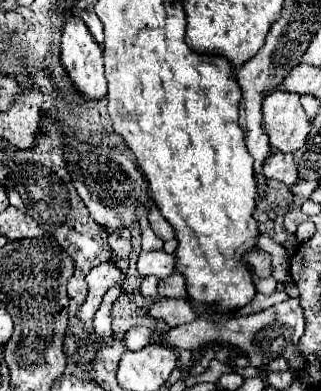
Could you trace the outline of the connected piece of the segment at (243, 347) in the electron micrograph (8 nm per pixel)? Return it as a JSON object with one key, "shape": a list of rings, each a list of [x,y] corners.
{"shape":[[[287,299],[283,303],[277,303],[261,313],[251,313],[243,317],[231,317],[225,323],[211,323],[207,319],[197,319],[193,323],[173,327],[167,331],[153,331],[147,327],[131,327],[123,343],[129,351],[137,351],[149,343],[161,343],[169,345],[171,349],[187,349],[191,353],[199,351],[207,343],[227,343],[229,347],[235,347],[243,353],[249,355],[249,363],[253,367],[263,367],[273,359],[287,359],[289,361],[289,371],[293,375],[301,375],[301,355],[297,355],[297,343],[305,331],[305,321],[303,321],[303,309],[299,305],[299,299]]]}

